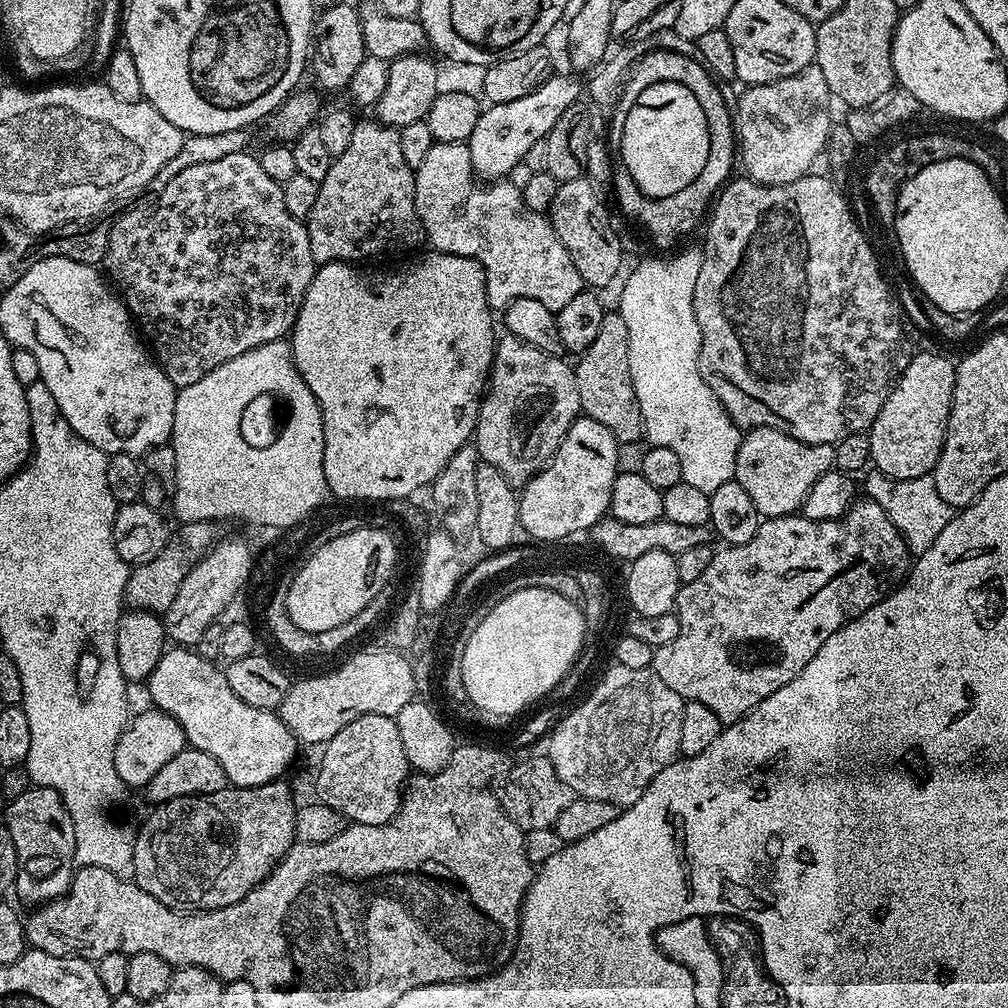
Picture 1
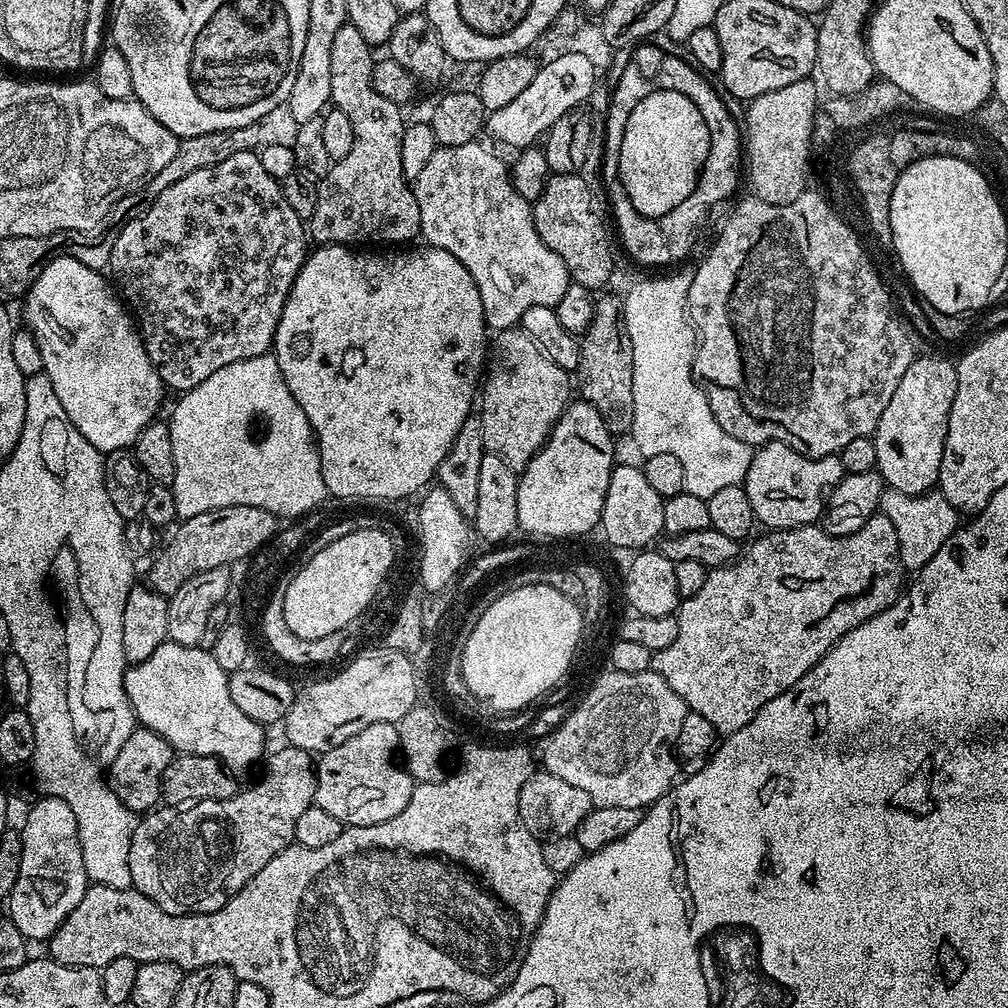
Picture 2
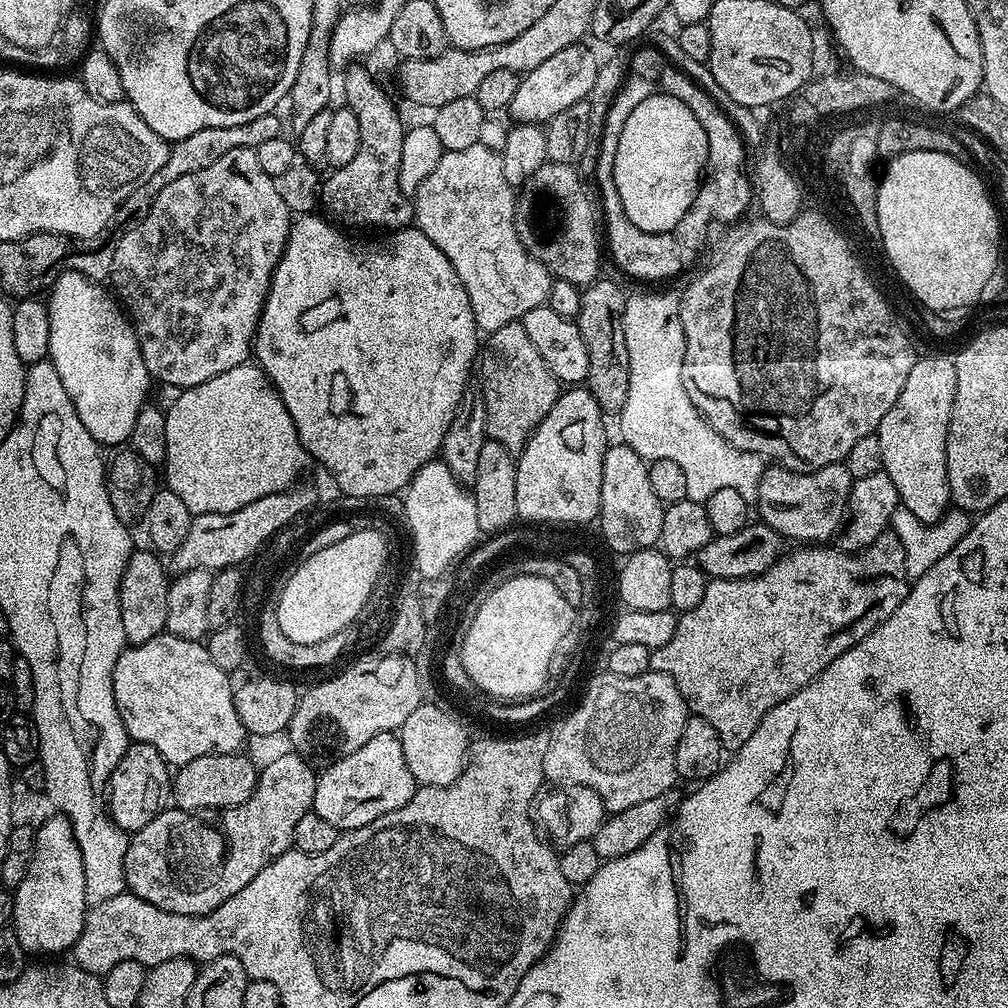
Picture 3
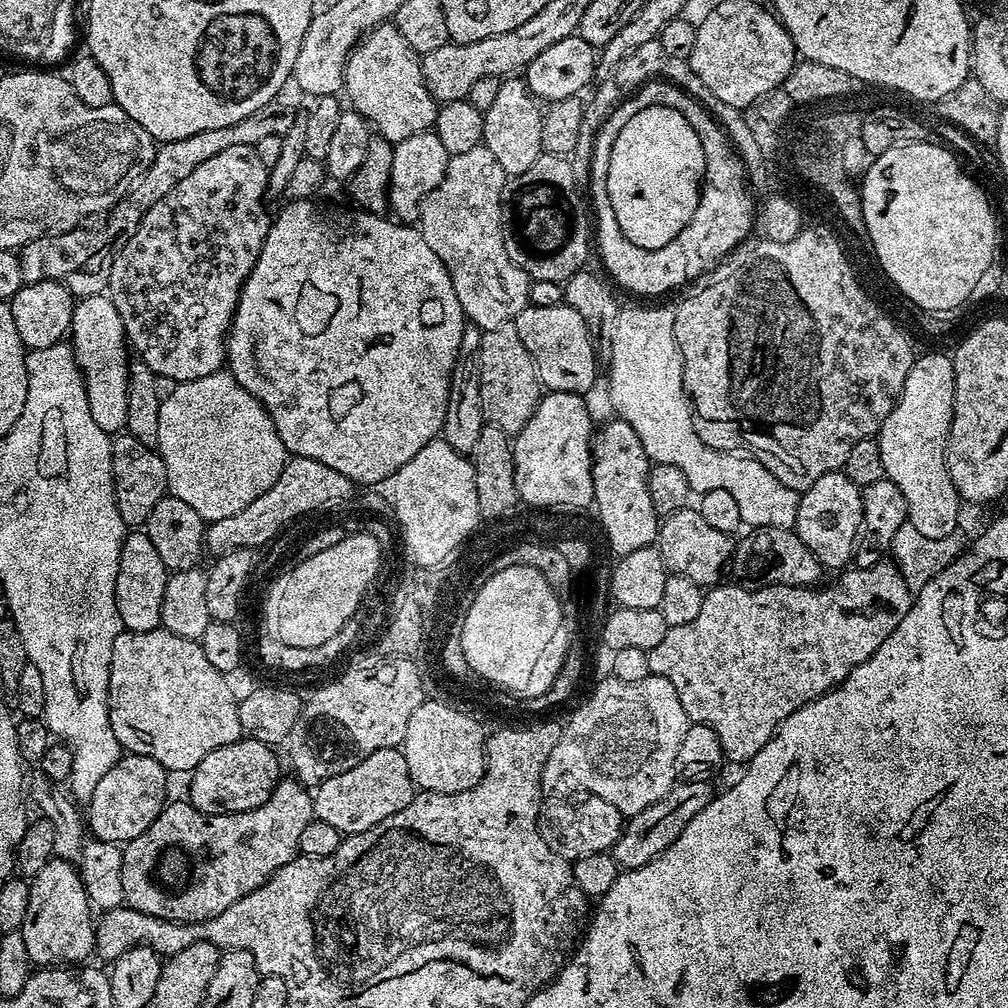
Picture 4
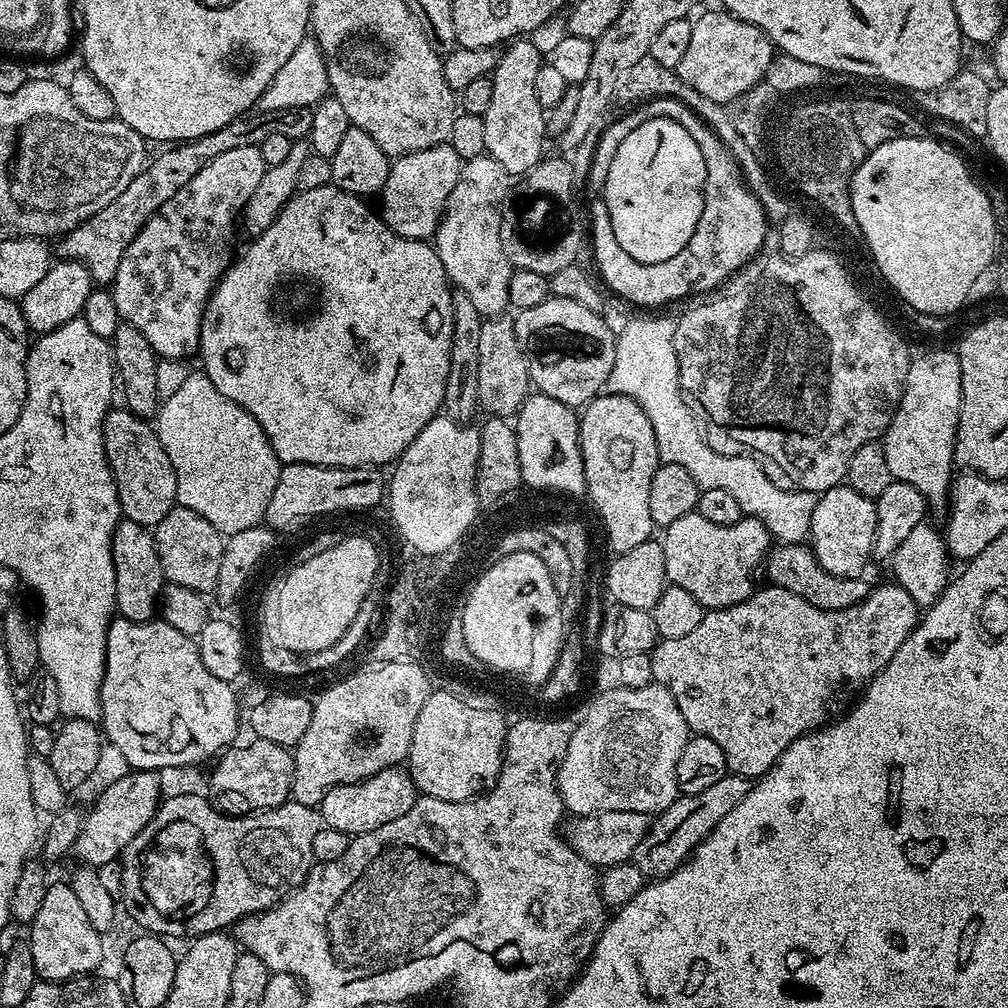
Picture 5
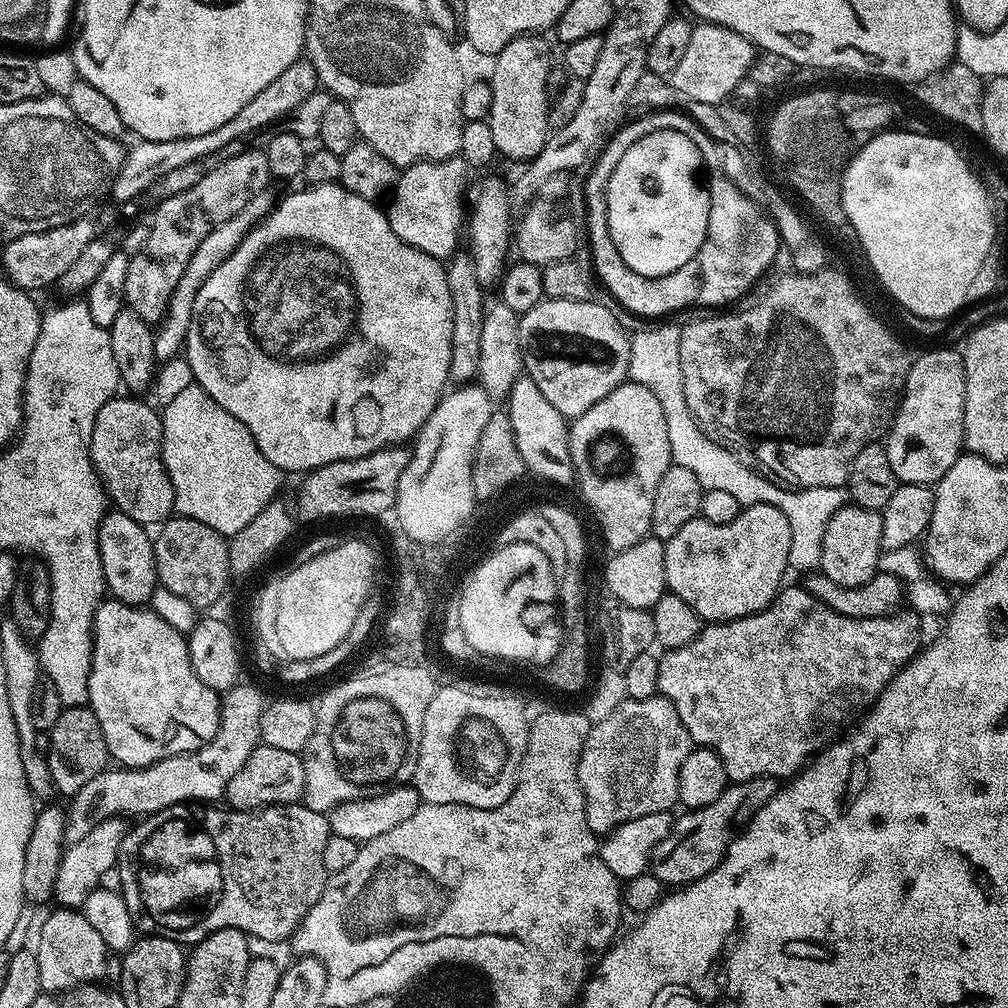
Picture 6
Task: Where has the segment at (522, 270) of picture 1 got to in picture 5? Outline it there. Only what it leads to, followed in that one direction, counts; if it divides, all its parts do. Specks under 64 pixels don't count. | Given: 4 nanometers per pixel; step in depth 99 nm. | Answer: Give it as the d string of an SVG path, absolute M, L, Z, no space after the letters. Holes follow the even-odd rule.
M485 154L467 161L461 167L460 177L450 194L448 204L444 208L444 217L440 219L440 225L434 237L436 253L446 270L449 281L459 291L466 293L470 298L470 302L474 302L474 307L485 318L499 317L503 313L500 311L509 307L510 278L514 269L502 250L502 238L500 237L502 205L510 192L508 180L510 181L509 172L493 156Z

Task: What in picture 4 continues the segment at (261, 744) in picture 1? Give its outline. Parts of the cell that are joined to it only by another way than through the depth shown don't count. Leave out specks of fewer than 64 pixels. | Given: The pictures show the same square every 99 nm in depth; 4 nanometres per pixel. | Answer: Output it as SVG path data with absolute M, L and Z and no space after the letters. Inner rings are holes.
M162 626L145 632L120 632L114 638L108 683L108 724L114 726L114 738L118 738L125 753L154 758L172 774L191 773L210 750L241 739L238 696L232 693L228 680L225 673L210 666L198 640L178 638L178 634L170 634Z

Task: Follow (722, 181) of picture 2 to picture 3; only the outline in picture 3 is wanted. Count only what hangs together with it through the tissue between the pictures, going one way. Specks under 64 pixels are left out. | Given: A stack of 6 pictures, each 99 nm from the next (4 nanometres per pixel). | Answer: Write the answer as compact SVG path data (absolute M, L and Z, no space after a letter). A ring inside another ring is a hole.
M678 76L678 102L686 102L686 106L694 110L694 118L698 118L698 122L702 122L702 130L706 130L707 142L707 162L700 188L690 210L682 216L678 226L672 231L681 252L682 262L685 266L690 266L706 240L710 224L732 222L740 217L748 206L751 207L754 189L749 173L744 173L744 137L732 125L732 119L710 98L710 94L706 94L706 90L702 90L693 81L684 82L684 79L686 78Z

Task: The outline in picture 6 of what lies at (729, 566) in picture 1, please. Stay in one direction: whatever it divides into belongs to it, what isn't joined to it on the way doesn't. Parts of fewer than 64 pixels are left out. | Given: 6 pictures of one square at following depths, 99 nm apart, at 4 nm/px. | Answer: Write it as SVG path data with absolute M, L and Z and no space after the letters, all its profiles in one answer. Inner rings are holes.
M802 586L788 587L781 587L780 593L773 598L772 604L766 606L758 614L737 620L705 623L701 627L700 633L690 642L686 642L686 646L669 648L660 656L660 665L658 666L659 695L669 700L674 706L674 710L678 710L678 718L682 718L682 726L686 726L693 745L714 750L714 754L718 754L718 758L722 758L722 766L726 766L729 781L737 784L763 776L791 778L797 775L800 769L805 767L813 757L823 752L829 744L841 739L842 734L847 733L867 713L878 697L887 690L889 682L916 657L916 653L922 648L922 643L920 644L920 623L922 620L912 610L900 610L895 614L878 618L846 618L842 614L831 612L822 602L818 602L818 598L814 598Z

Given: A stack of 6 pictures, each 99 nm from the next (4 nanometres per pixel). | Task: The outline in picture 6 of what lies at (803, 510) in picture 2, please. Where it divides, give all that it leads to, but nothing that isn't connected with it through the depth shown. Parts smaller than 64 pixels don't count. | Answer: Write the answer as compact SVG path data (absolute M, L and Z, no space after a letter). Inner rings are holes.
M847 503L844 507L839 508L832 521L826 526L826 534L822 538L822 558L820 559L819 571L830 582L838 586L856 586L862 587L870 578L877 574L879 566L879 556L882 551L882 515L869 508L863 508L854 503Z

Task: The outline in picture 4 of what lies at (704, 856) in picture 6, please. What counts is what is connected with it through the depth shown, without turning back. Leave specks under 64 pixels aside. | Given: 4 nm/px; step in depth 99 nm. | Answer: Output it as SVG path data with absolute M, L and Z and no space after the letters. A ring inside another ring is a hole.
M677 782L661 800L654 802L654 806L646 806L646 810L627 817L618 842L614 842L610 850L617 869L641 868L663 854L680 837L682 830L686 830L690 818L711 802L712 787L709 782Z

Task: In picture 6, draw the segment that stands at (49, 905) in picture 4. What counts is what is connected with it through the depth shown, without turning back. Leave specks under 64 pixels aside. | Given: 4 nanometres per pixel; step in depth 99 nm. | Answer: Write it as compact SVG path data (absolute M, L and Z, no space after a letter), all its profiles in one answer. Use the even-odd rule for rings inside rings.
M57 907L55 911L45 918L44 925L40 928L40 941L34 944L34 951L38 958L38 982L41 993L44 994L68 992L72 988L99 981L98 978L107 970L108 959L110 959L106 942L102 942L98 930L94 930L94 926L90 926L90 922L86 922L83 911L61 907Z

